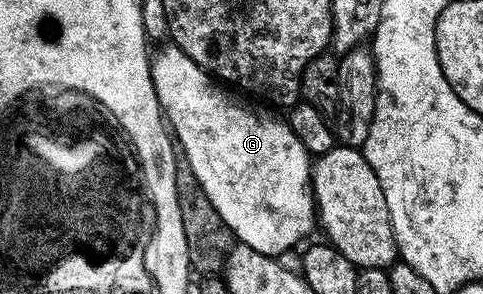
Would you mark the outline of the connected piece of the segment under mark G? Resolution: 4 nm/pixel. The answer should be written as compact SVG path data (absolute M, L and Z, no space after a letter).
M168 43L165 44L163 48L164 47L165 49L162 50L157 57L155 54L150 61L154 91L158 95L158 103L160 104L163 116L166 118L167 124L170 126L171 132L174 134L175 140L182 150L182 155L190 163L190 167L194 171L194 175L198 179L202 191L206 191L210 203L214 203L214 211L218 211L218 215L222 215L226 227L232 232L233 238L235 238L239 244L249 245L250 247L254 247L254 251L262 251L262 255L274 258L278 258L282 252L295 250L297 246L299 246L299 241L302 240L312 228L315 230L318 225L316 198L312 196L312 166L314 161L306 151L306 147L302 147L302 143L298 143L298 135L294 135L294 131L290 131L287 120L280 118L279 121L274 114L263 113L262 110L255 109L252 105L247 105L247 103L243 101L243 99L245 100L243 96L237 95L231 88L221 84L211 73L208 73L202 67L198 67L198 63L194 63L194 59L190 59L190 55L183 53L178 46Z

